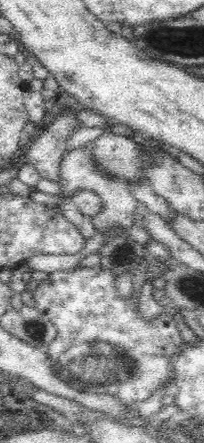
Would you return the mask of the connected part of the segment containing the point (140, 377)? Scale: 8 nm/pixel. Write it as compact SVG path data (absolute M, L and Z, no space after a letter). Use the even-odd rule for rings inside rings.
M95 265L93 267L76 267L69 271L54 271L49 273L48 279L45 281L40 281L37 284L36 289L32 292L32 298L34 298L34 307L38 312L45 314L50 322L56 327L58 334L56 338L46 347L46 353L50 360L52 366L52 371L56 373L56 377L60 380L68 383L76 391L86 391L94 393L102 393L105 395L112 395L118 397L124 405L128 408L137 408L139 404L142 404L145 400L148 400L158 388L168 385L170 381L172 370L172 359L178 349L177 344L183 342L180 331L176 328L176 323L172 315L170 314L160 314L153 321L146 321L144 317L139 314L138 306L136 306L136 298L131 295L130 298L124 299L120 296L120 293L116 290L116 275L110 271L106 271L100 267L100 265Z

